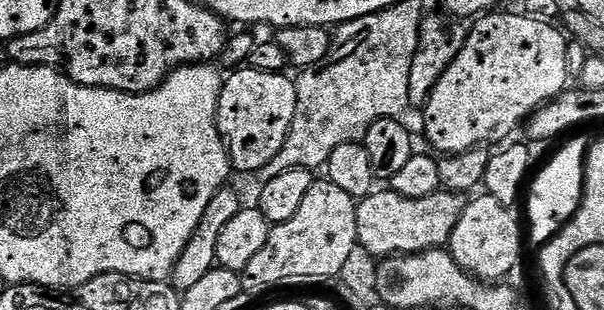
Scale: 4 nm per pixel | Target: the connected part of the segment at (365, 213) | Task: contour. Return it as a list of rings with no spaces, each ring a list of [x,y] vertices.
[[[375,191],[358,201],[356,227],[358,244],[374,256],[374,259],[401,257],[408,253],[423,253],[429,249],[449,246],[450,236],[460,223],[467,198],[460,193],[439,191],[424,199],[408,199],[393,191]]]

